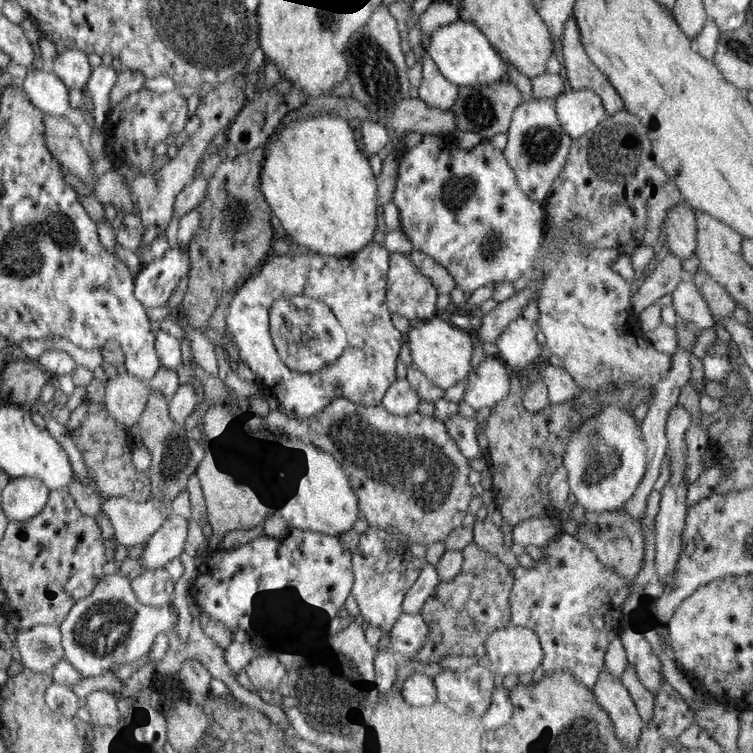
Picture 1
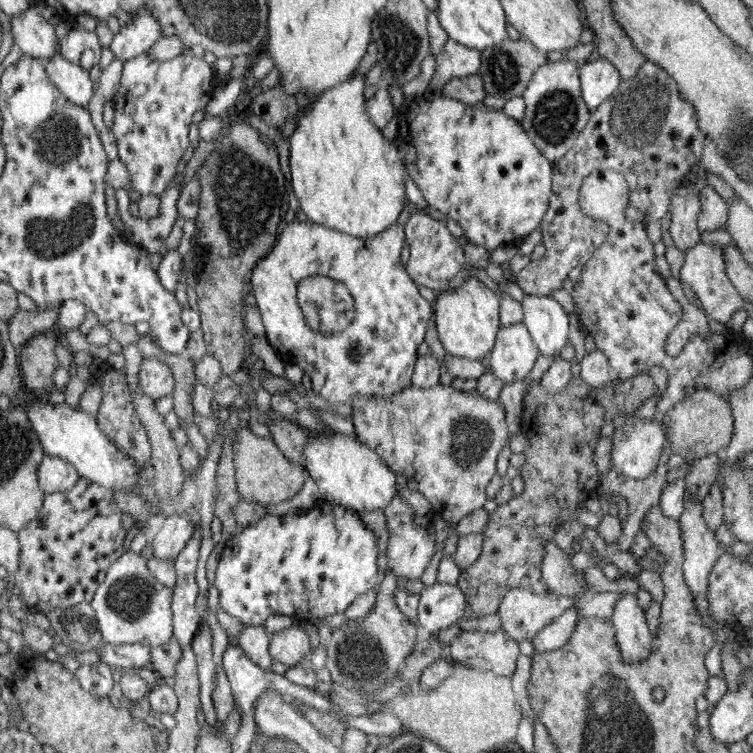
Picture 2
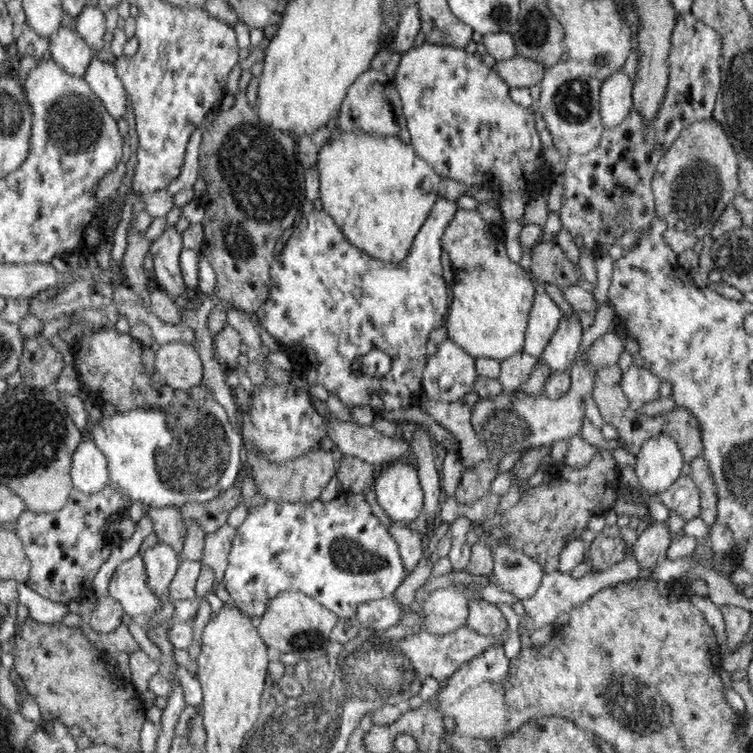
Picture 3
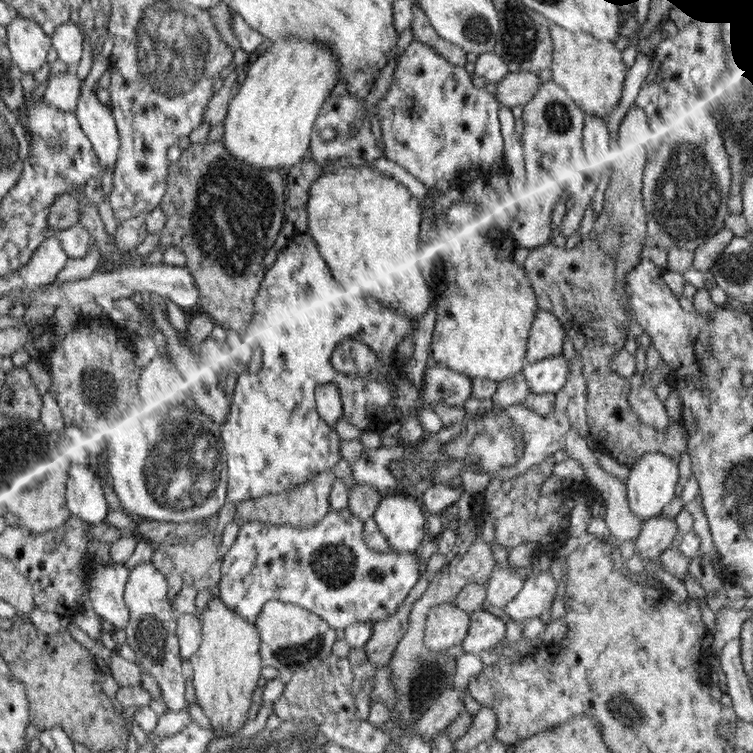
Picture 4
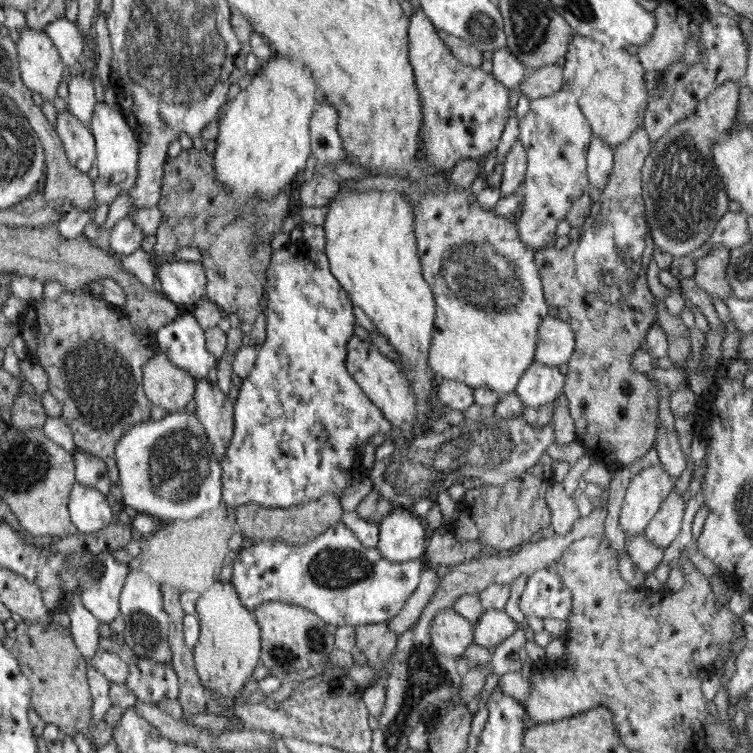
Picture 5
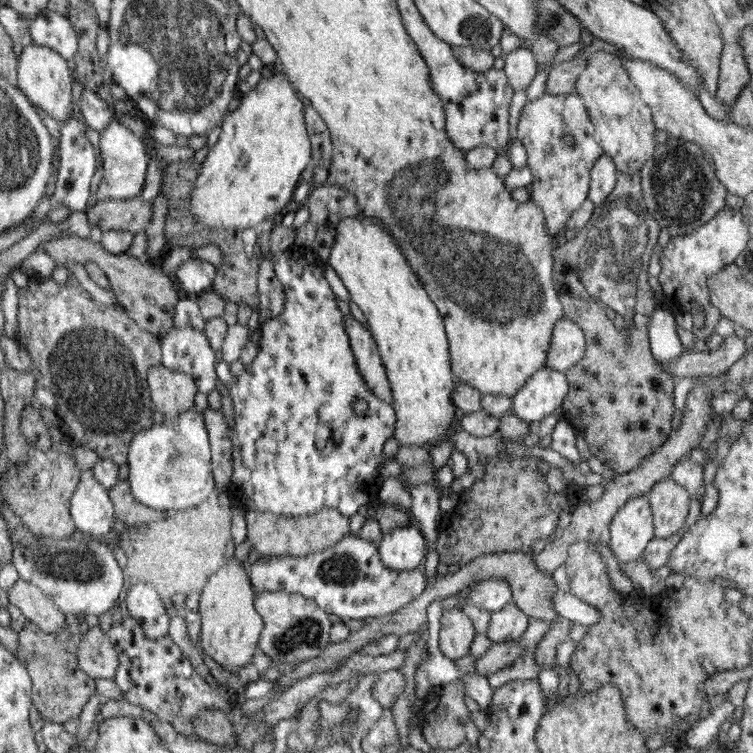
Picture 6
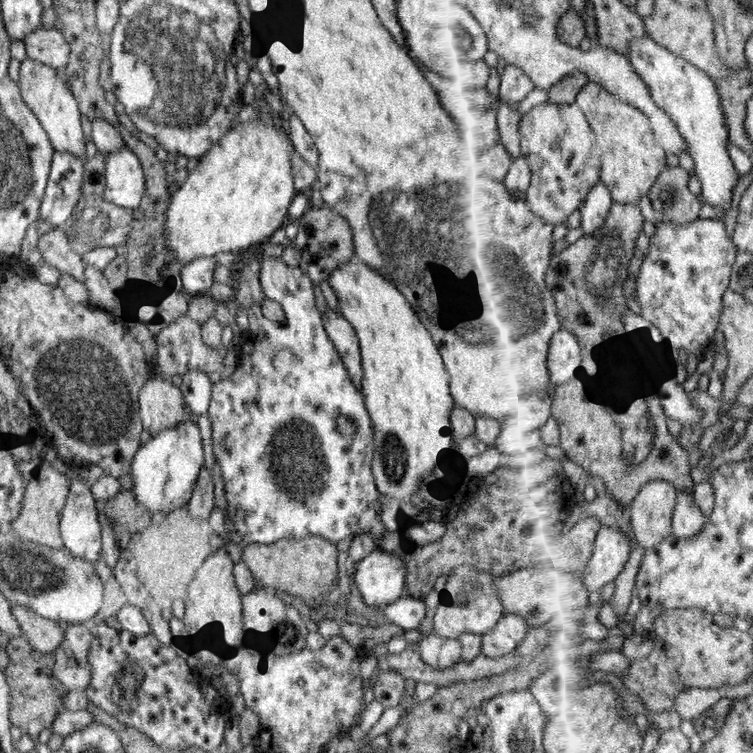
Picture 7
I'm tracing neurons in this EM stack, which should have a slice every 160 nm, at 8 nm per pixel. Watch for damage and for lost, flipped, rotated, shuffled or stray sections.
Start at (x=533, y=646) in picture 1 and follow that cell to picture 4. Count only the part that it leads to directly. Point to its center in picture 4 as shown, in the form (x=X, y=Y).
(x=503, y=587)

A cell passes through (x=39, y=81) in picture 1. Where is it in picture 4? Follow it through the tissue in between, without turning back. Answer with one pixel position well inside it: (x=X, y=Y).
(x=100, y=124)

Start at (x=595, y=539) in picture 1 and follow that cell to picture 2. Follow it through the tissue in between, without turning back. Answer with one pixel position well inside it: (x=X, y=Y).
(x=632, y=726)

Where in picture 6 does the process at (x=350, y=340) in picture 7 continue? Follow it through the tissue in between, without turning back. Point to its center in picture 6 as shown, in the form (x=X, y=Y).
(x=368, y=359)

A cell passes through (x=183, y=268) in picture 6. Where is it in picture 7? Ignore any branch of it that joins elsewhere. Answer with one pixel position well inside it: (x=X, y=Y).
(x=197, y=278)

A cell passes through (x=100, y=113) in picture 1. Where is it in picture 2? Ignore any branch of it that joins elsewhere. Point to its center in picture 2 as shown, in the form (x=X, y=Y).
(x=143, y=32)

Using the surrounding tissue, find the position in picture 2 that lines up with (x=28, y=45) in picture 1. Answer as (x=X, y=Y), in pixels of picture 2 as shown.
(x=42, y=23)

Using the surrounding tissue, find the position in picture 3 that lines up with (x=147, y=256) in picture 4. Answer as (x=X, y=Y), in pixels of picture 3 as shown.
(x=166, y=236)

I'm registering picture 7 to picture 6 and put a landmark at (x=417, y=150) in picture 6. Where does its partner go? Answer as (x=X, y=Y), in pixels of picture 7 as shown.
(x=410, y=168)

